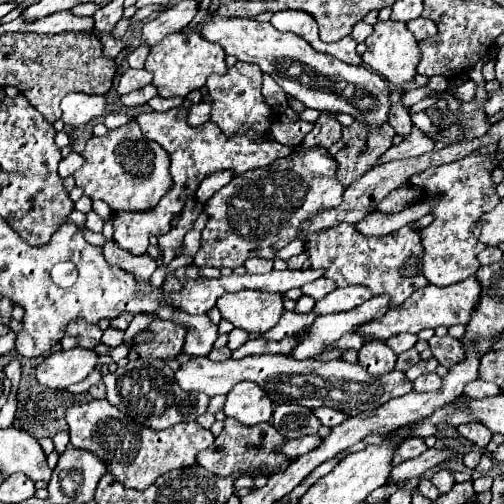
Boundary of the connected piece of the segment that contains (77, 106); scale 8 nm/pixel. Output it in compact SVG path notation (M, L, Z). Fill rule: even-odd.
M68 93L62 99L60 107L62 107L64 123L68 123L72 127L80 127L92 119L102 117L106 99L96 97L96 95L84 95L84 93Z

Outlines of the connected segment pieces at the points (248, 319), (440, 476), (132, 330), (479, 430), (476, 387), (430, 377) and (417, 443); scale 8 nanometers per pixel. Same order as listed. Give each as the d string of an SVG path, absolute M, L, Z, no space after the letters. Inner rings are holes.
M264 291L228 293L220 297L216 307L222 319L230 321L234 327L246 329L248 333L266 333L278 323L284 311L282 295Z
M446 469L436 471L436 473L430 477L430 481L432 481L432 485L434 485L434 487L438 487L438 491L440 491L440 493L448 493L448 491L452 489L452 485L454 485L452 471L446 471Z
M141 313L135 316L130 322L128 329L126 329L123 337L123 343L129 348L132 347L132 339L136 334L150 324L156 318L155 315L146 315L146 313Z
M462 425L460 429L458 429L458 433L464 437L464 439L468 439L468 441L472 441L476 447L480 447L480 449L486 449L486 445L490 443L490 439L492 439L492 431L490 429L484 429L484 425Z
M476 379L476 381L470 381L470 383L464 387L464 393L466 393L468 397L484 399L484 397L492 397L492 393L498 393L498 391L496 391L496 385L488 383L488 381L482 381L482 379Z
M436 373L422 375L414 381L414 391L434 391L440 387L440 377Z
M410 437L406 439L404 443L398 445L398 449L394 451L394 457L392 457L392 465L398 465L402 461L408 461L408 459L414 459L418 455L422 455L426 451L426 443L422 437Z

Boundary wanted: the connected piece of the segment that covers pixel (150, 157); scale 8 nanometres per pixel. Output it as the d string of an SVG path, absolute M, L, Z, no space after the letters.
M136 121L108 131L102 137L90 137L82 151L86 163L74 173L74 181L90 199L102 199L112 211L144 211L170 189L168 155L160 145L148 141Z

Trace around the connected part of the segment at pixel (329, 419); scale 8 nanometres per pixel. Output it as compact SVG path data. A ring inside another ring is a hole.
M320 407L320 409L314 409L314 415L320 419L322 425L326 427L334 427L334 425L340 425L340 421L348 419L344 413L336 411L336 409L330 409L330 407Z

